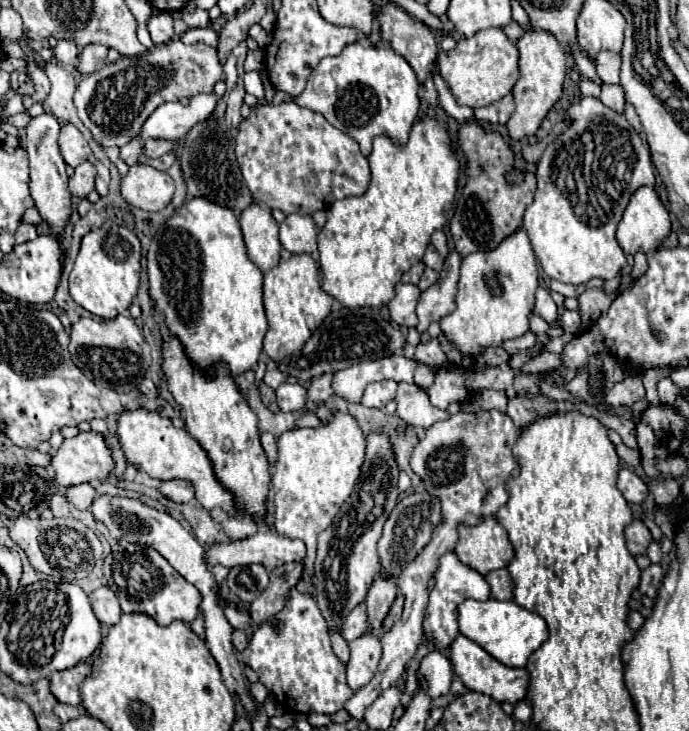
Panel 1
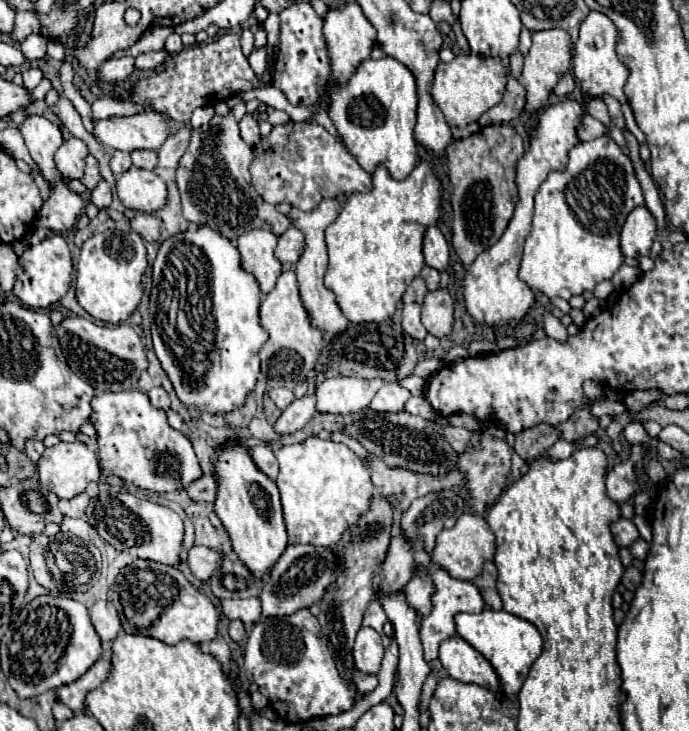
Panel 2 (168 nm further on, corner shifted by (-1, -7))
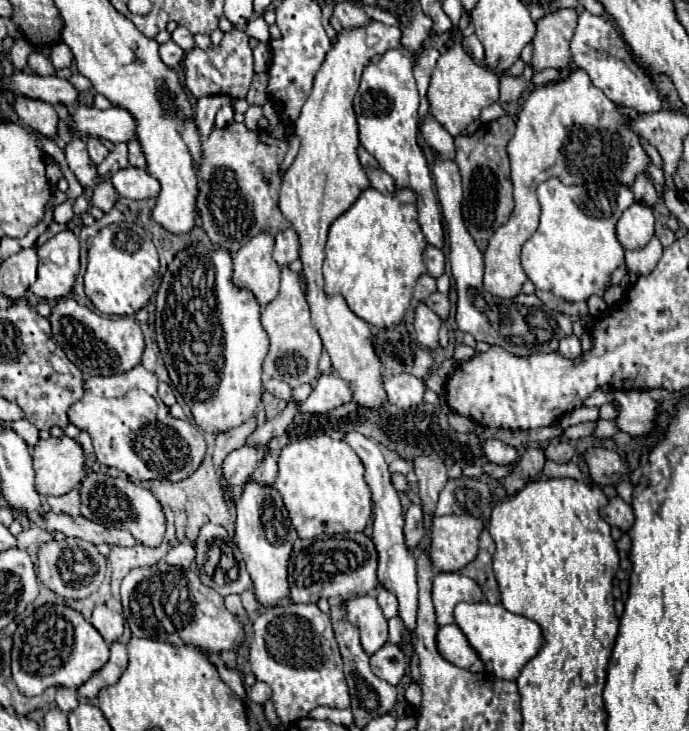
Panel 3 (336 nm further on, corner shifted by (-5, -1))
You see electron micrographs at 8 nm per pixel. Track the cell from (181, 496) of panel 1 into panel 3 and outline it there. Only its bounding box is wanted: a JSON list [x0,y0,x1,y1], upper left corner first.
[222,447,266,485]

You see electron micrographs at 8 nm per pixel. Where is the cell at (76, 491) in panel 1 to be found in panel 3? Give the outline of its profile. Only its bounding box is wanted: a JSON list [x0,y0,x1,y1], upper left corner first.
[46,489,80,517]

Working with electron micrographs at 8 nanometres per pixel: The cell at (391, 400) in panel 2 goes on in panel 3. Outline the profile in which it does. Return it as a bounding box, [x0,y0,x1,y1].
[384,373,426,409]

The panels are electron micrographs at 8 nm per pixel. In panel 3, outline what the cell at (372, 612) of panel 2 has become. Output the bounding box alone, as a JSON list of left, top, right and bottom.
[376,589,398,619]

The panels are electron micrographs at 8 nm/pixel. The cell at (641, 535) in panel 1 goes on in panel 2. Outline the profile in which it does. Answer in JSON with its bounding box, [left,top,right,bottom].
[610,517,640,547]

